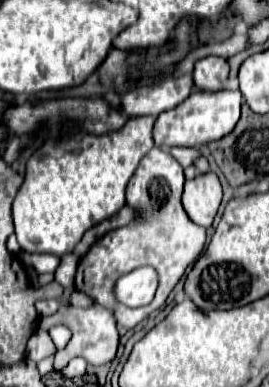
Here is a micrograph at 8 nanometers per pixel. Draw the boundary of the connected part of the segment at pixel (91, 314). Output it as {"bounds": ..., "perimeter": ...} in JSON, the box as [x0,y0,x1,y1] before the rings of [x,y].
{"bounds":[54,304,118,370],"perimeter":[[[94,304],[94,306],[86,308],[86,310],[74,308],[74,306],[60,308],[56,312],[54,320],[58,320],[60,324],[66,324],[70,328],[70,332],[72,332],[72,338],[66,344],[66,348],[60,350],[60,352],[56,352],[56,360],[54,360],[54,368],[56,370],[60,370],[62,366],[66,366],[76,356],[82,356],[88,364],[94,364],[94,366],[102,366],[106,362],[114,360],[116,348],[118,348],[118,330],[116,330],[116,322],[114,322],[112,312],[106,310],[104,306]]]}

